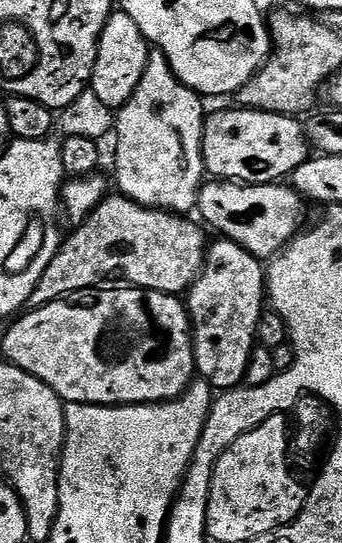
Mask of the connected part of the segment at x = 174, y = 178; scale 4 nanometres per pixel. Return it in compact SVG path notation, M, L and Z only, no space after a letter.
M159 51L149 52L146 71L132 98L114 117L116 185L123 196L148 209L188 215L196 209L196 196L206 181L202 139L205 102L172 73Z

